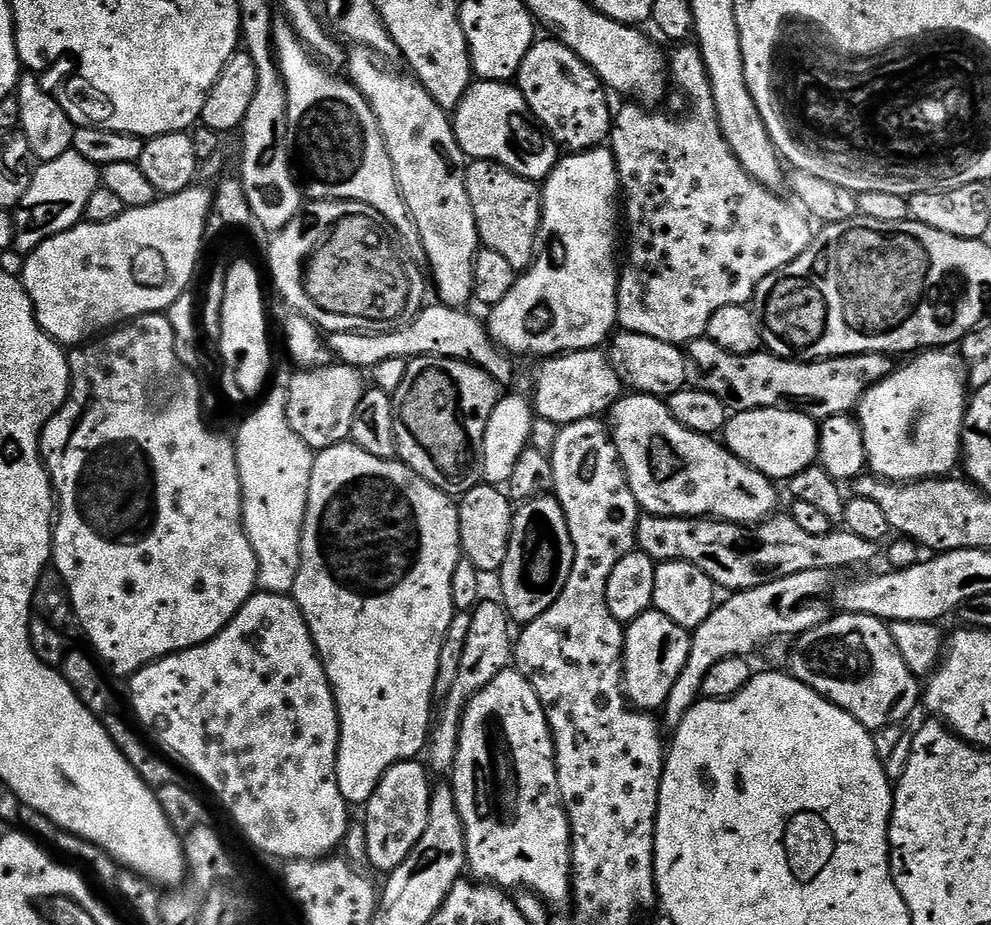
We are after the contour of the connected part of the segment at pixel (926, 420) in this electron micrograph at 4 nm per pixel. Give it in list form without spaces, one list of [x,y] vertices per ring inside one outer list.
[[[947,347],[921,351],[909,360],[905,368],[897,367],[860,399],[858,419],[866,442],[868,468],[881,480],[893,482],[951,477],[962,460],[964,416],[970,403],[968,369],[959,351]]]

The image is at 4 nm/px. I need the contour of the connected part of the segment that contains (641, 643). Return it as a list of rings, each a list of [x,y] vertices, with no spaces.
[[[655,610],[643,612],[637,620],[627,625],[624,633],[624,694],[629,705],[640,710],[663,709],[686,658],[690,658],[692,637],[689,629],[670,622],[666,614]]]

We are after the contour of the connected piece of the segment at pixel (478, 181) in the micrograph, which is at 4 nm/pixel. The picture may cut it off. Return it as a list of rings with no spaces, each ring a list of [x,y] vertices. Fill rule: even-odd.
[[[472,160],[467,165],[464,181],[481,245],[502,254],[517,270],[527,269],[538,247],[541,185],[514,174],[514,170],[494,160]]]

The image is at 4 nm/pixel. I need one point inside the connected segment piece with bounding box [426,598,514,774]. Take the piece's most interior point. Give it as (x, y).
(489, 648)

